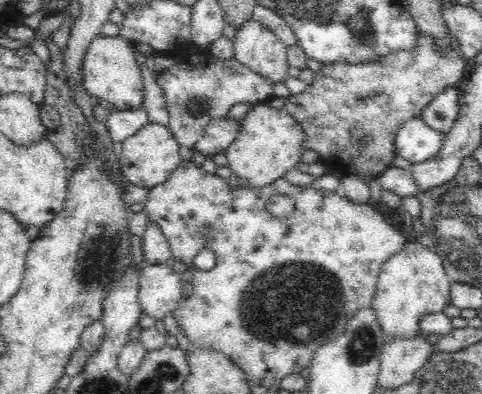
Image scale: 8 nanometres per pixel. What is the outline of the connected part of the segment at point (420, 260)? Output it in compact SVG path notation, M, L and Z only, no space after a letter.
M415 240L408 242L382 265L370 308L377 312L377 322L381 324L386 341L390 338L414 338L422 335L420 322L424 316L443 312L451 300L450 291L451 282L441 257Z

